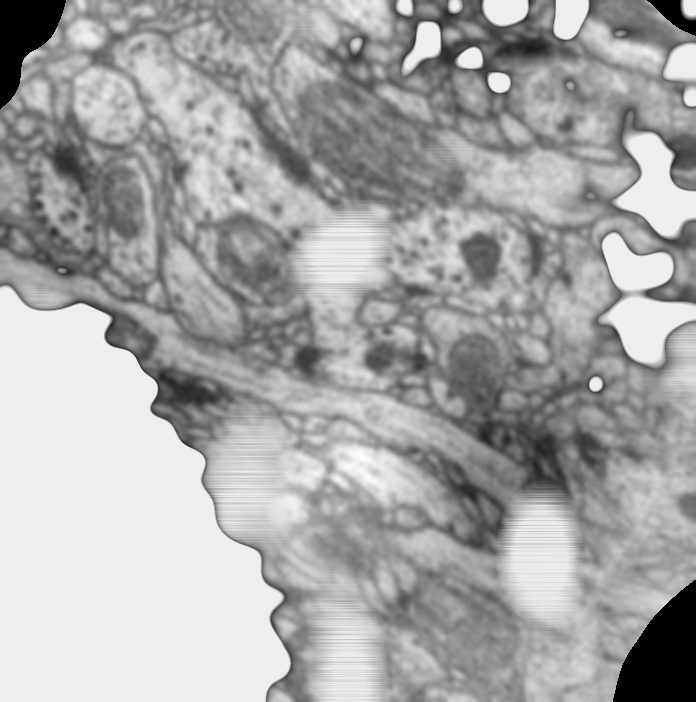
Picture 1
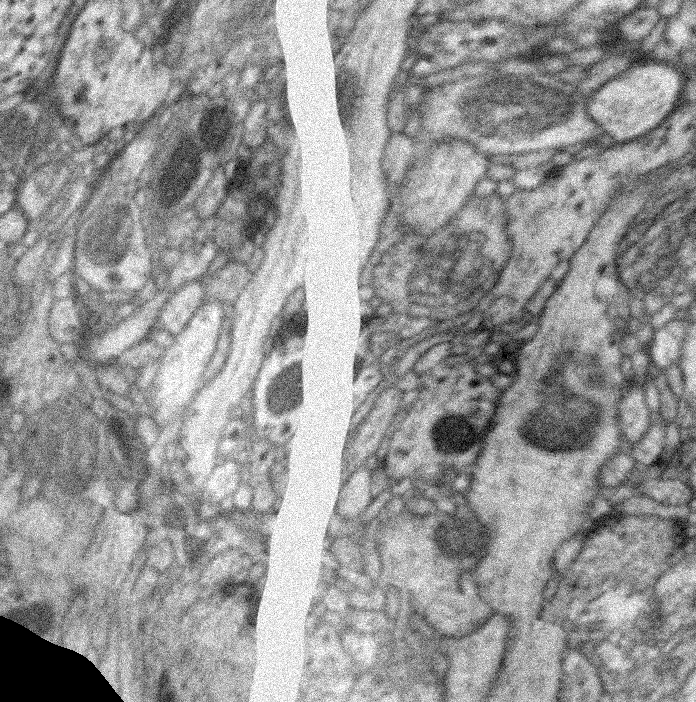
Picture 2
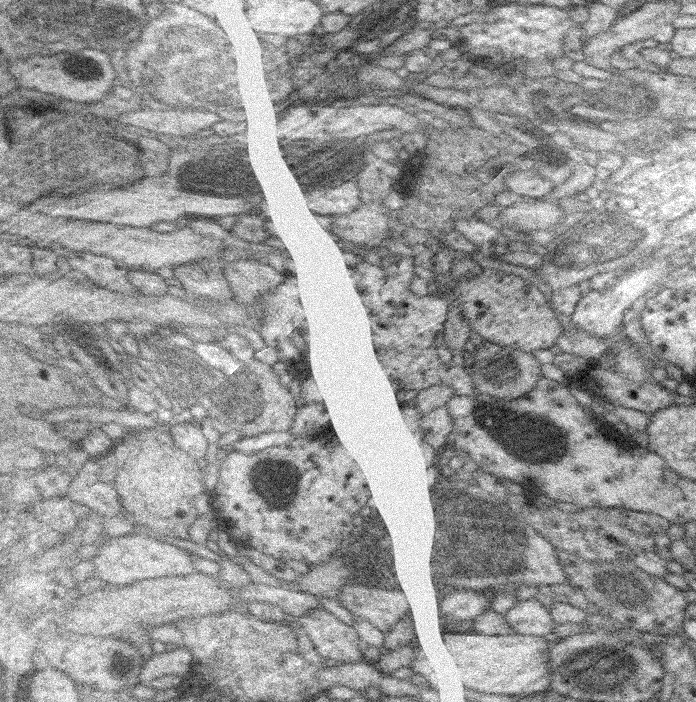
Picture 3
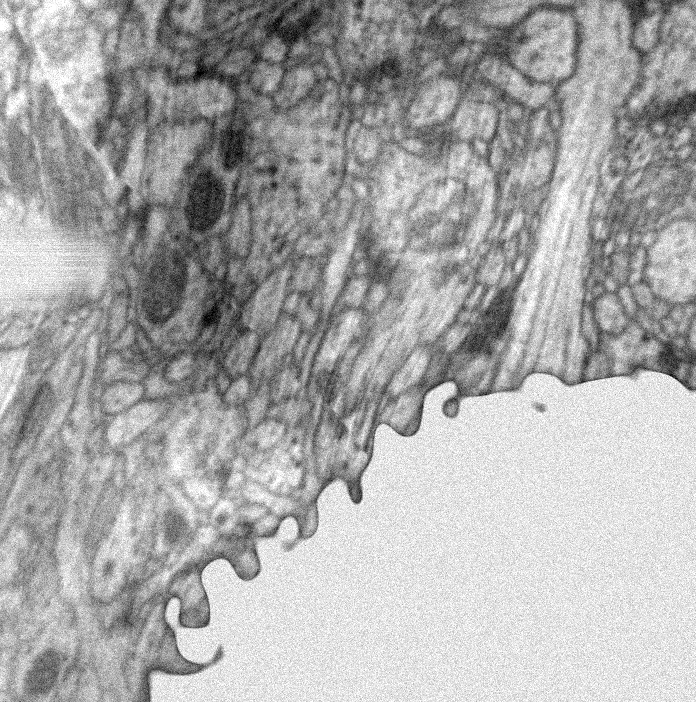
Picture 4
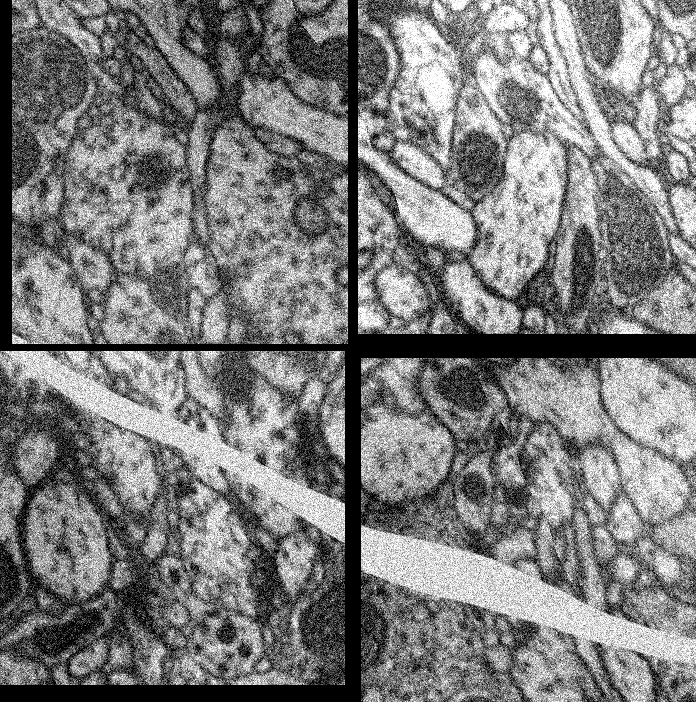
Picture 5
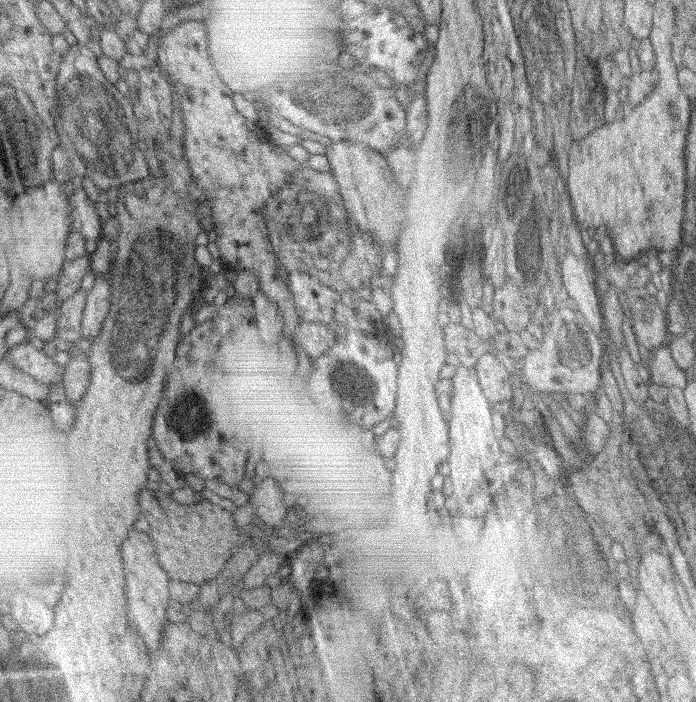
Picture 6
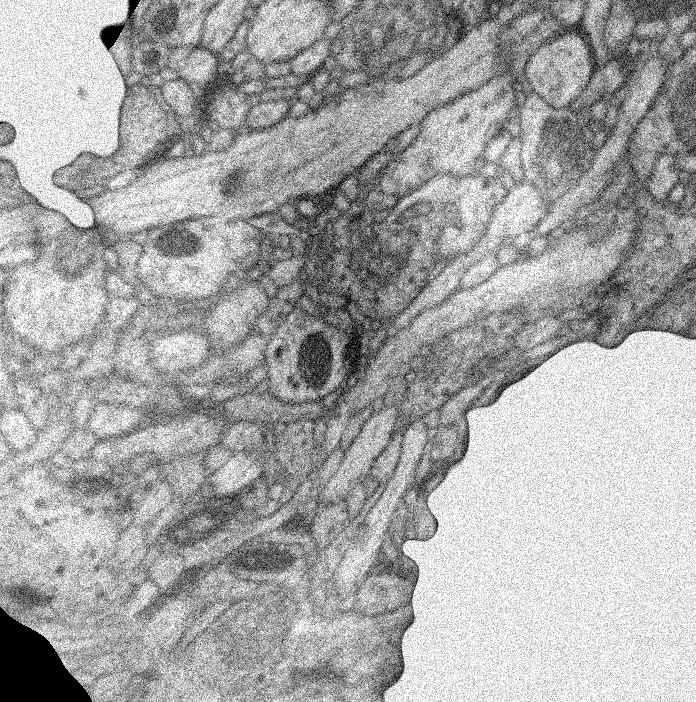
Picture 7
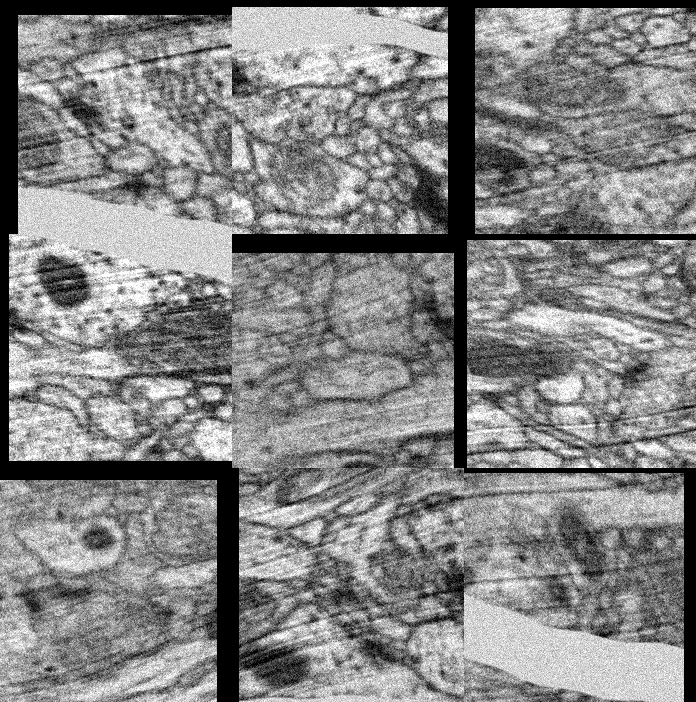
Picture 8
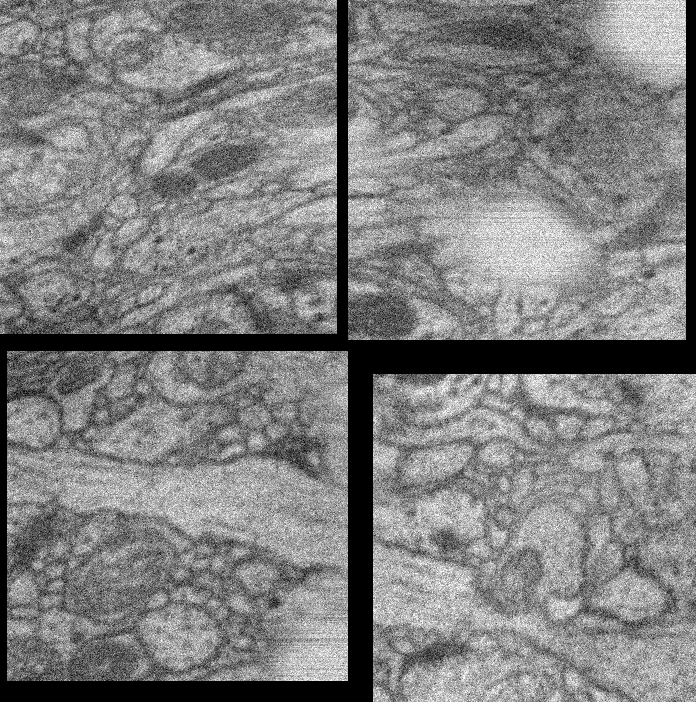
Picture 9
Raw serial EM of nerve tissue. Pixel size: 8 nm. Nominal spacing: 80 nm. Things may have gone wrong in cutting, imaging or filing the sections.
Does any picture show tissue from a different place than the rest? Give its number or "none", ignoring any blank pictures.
5

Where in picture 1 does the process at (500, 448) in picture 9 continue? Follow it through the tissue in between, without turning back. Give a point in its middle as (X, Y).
(535, 349)

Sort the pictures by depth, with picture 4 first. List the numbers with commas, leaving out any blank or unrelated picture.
4, 9, 7, 2, 6, 1, 8, 3

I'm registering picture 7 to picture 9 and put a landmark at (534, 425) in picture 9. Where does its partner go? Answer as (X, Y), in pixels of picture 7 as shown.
(169, 394)

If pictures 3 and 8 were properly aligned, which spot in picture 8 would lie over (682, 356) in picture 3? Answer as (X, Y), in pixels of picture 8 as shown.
(449, 567)

